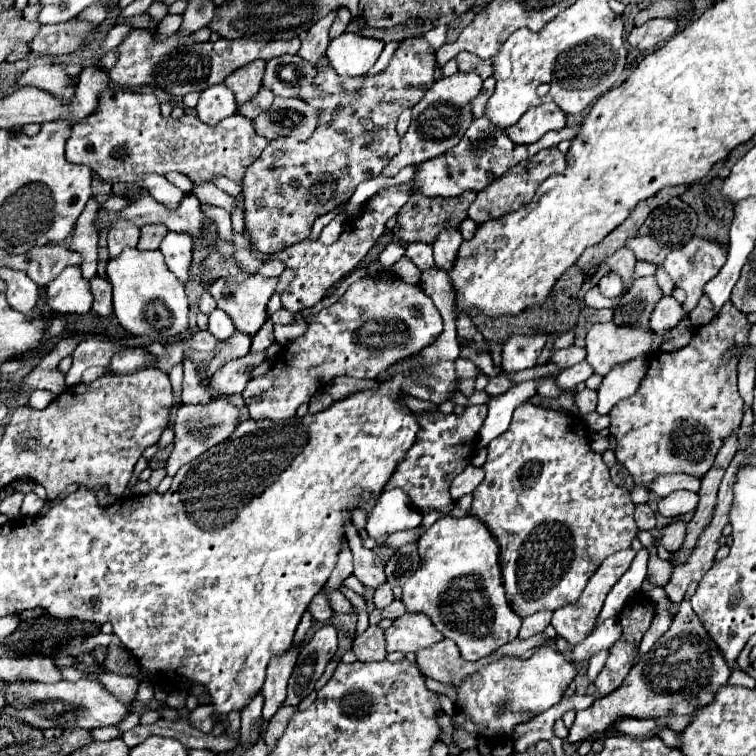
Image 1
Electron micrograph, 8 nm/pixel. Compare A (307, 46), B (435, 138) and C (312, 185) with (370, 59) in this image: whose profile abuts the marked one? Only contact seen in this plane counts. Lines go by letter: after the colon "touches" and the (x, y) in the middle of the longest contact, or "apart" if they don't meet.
A: touches (327, 47)
B: apart
C: touches (345, 75)

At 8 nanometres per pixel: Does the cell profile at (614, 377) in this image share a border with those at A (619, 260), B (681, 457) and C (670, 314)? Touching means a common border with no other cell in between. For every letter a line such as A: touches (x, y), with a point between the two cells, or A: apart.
A: apart
B: touches (635, 390)
C: apart

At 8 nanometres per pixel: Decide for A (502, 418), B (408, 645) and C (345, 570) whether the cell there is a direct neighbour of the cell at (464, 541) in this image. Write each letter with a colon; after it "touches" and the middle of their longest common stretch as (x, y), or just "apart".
A: apart
B: touches (429, 619)
C: apart

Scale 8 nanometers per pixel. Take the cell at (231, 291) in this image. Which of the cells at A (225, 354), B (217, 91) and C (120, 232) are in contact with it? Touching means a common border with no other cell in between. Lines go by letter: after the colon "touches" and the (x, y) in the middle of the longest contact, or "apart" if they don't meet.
A: touches (244, 332)
B: apart
C: apart

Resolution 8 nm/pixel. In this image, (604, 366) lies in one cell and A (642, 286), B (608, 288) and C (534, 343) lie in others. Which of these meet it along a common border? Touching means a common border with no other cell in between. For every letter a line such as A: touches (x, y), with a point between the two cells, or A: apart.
A: touches (629, 325)
B: apart
C: apart

